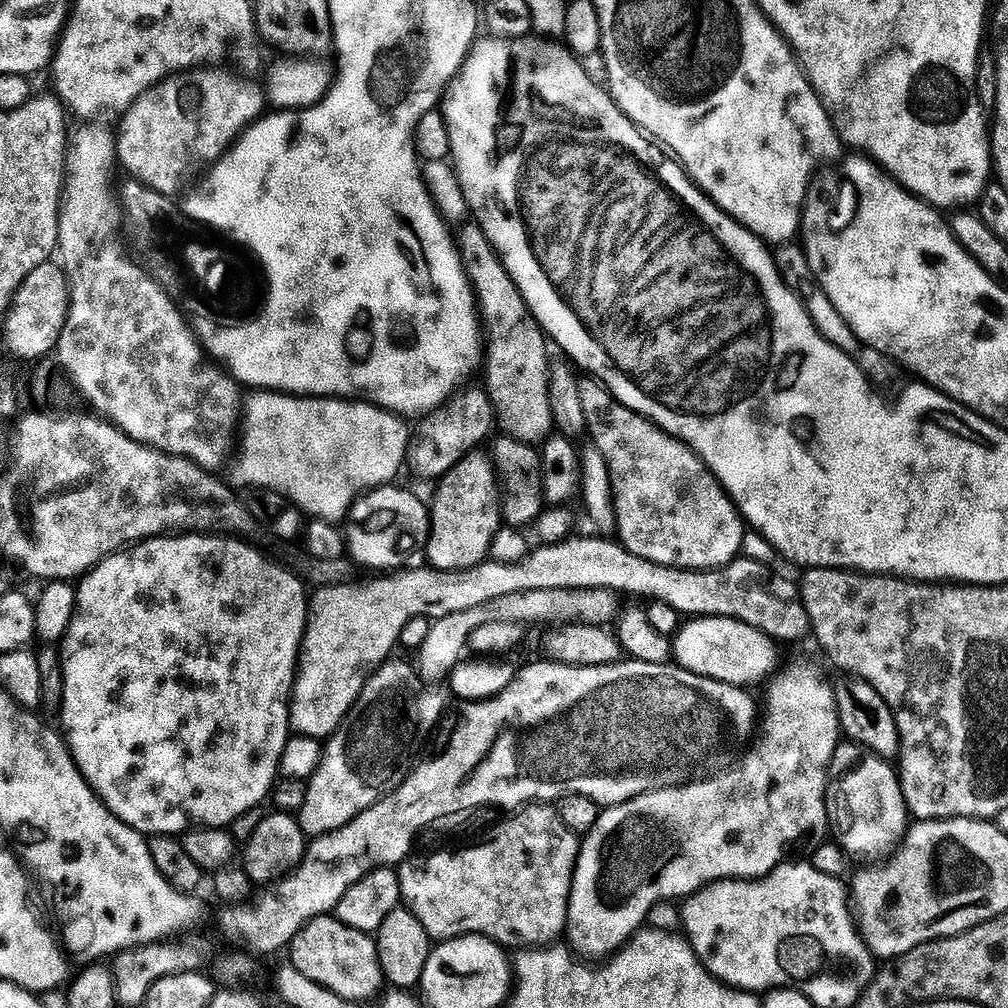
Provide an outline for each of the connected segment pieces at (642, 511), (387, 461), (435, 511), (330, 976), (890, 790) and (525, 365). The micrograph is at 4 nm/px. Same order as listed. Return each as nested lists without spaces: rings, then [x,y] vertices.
[[[581,379],[578,395],[585,412],[587,435],[596,439],[593,440],[594,446],[608,467],[612,502],[616,505],[615,531],[620,532],[619,543],[638,558],[685,570],[715,570],[737,559],[744,544],[746,524],[731,496],[724,491],[720,479],[709,470],[708,465],[684,441],[668,435],[663,428],[620,403],[599,380]]]
[[[260,390],[252,394],[249,400],[247,397],[246,411],[242,416],[242,447],[238,452],[238,460],[240,456],[240,476],[252,488],[265,488],[266,490],[274,490],[278,494],[282,494],[284,499],[289,504],[295,504],[304,513],[305,517],[311,518],[313,521],[324,521],[336,526],[340,524],[340,519],[343,521],[351,513],[352,505],[361,496],[371,492],[374,488],[383,488],[391,485],[395,481],[392,479],[399,474],[400,468],[402,472],[410,443],[410,428],[408,432],[408,428],[404,424],[407,423],[397,416],[396,413],[386,412],[371,402],[361,402],[356,398],[313,398],[310,396],[294,396],[271,390]]]
[[[473,450],[469,452],[468,455],[463,456],[463,458],[461,458],[459,462],[457,462],[457,464],[455,464],[455,466],[452,467],[439,481],[438,487],[440,487],[440,489],[436,492],[436,501],[431,501],[430,515],[432,518],[432,530],[428,534],[428,543],[426,545],[426,553],[428,552],[427,563],[431,565],[431,567],[437,568],[439,572],[460,572],[464,568],[473,568],[476,564],[485,563],[485,561],[489,559],[492,551],[494,538],[500,533],[502,527],[502,484],[498,479],[498,473],[493,457],[489,455],[487,451],[484,451],[485,453],[482,451],[484,450]]]
[[[335,915],[319,916],[308,922],[290,945],[290,962],[310,982],[326,986],[334,994],[353,1000],[358,1006],[363,1000],[372,1000],[385,991],[384,971],[378,962],[375,939],[367,932],[359,932],[346,926]]]
[[[872,756],[864,759],[868,760],[862,761],[853,772],[846,773],[837,784],[835,781],[829,787],[826,797],[826,816],[830,824],[832,820],[833,826],[836,827],[837,837],[835,836],[835,839],[849,857],[856,859],[857,856],[860,860],[868,860],[864,862],[880,862],[891,857],[899,848],[905,832],[910,827],[910,813],[900,789],[897,771],[893,765],[879,757]]]
[[[468,222],[463,225],[464,228],[458,232],[458,247],[460,250],[460,257],[464,260],[464,269],[468,271],[468,277],[472,282],[472,287],[476,289],[476,298],[478,301],[478,307],[480,309],[480,314],[482,317],[482,328],[486,333],[486,372],[488,368],[488,385],[486,385],[486,391],[488,394],[489,400],[492,402],[494,409],[494,420],[498,425],[499,431],[503,435],[514,438],[520,444],[526,444],[529,446],[537,446],[536,444],[543,445],[545,441],[549,439],[547,437],[551,433],[553,434],[556,427],[554,410],[551,409],[551,370],[552,364],[550,359],[548,360],[548,348],[550,349],[550,340],[549,337],[544,335],[544,330],[541,328],[540,324],[532,316],[532,311],[528,309],[528,303],[522,298],[522,294],[518,290],[518,286],[510,278],[507,270],[504,268],[504,263],[501,262],[500,256],[497,252],[492,249],[492,243],[486,238],[486,234],[480,229],[479,224],[475,222]]]

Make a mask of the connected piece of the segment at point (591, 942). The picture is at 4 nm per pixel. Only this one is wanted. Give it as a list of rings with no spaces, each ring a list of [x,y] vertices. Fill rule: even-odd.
[[[625,804],[605,807],[599,813],[595,824],[585,832],[581,839],[579,858],[576,859],[570,902],[567,908],[564,942],[569,953],[573,957],[580,956],[584,959],[581,961],[584,962],[592,962],[588,960],[605,961],[616,954],[612,949],[612,944],[616,944],[616,940],[620,940],[625,946],[636,934],[632,928],[632,904],[628,904],[628,908],[624,908],[624,912],[616,912],[616,916],[608,916],[608,912],[604,912],[604,908],[600,908],[600,904],[596,904],[595,894],[596,868],[600,866],[600,840],[604,840],[604,836],[608,836],[608,832],[612,832],[612,828],[616,828],[616,824],[620,824],[620,820],[624,820],[624,816],[628,812],[629,809]],[[612,920],[616,920],[616,924],[612,924]]]

